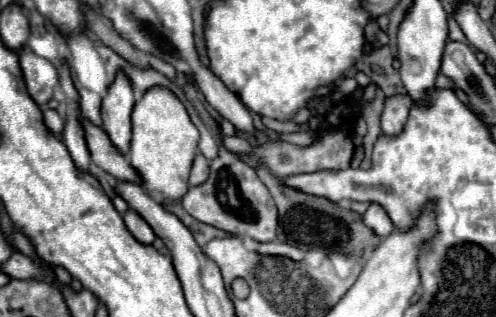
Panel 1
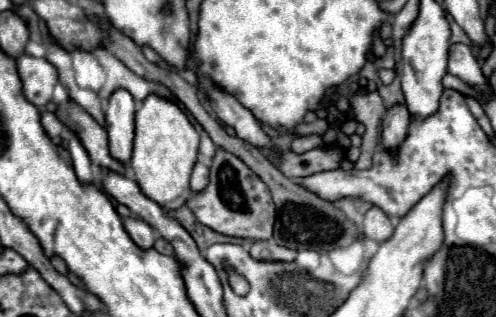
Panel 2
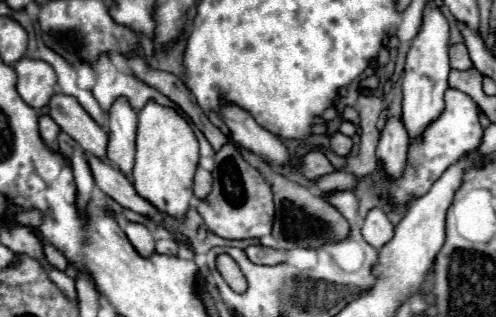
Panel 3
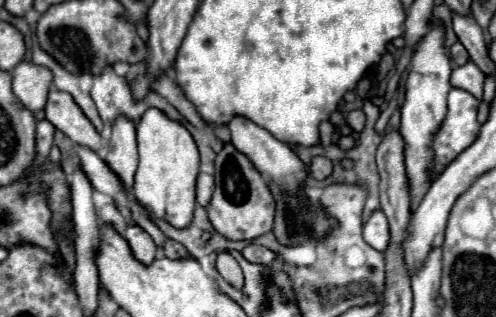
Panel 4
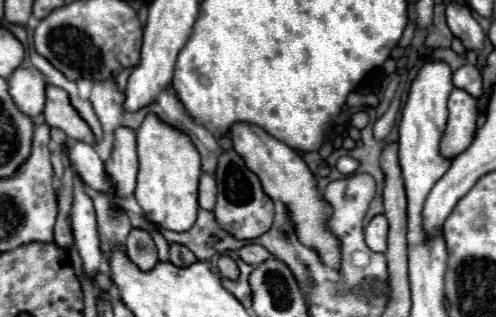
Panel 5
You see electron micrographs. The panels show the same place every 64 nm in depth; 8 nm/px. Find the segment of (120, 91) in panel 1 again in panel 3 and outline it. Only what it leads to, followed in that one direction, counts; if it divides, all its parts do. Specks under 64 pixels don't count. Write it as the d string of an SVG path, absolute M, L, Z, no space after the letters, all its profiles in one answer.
M120 96L116 104L108 110L110 116L110 140L108 140L108 162L120 168L124 174L130 174L134 168L136 154L136 118L138 112Z

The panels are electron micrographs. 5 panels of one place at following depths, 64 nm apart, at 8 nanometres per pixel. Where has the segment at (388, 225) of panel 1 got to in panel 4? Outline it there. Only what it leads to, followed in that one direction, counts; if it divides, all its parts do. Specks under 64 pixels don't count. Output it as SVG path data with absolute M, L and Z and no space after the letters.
M376 210L364 224L364 240L378 252L384 252L390 242L390 228L384 212Z

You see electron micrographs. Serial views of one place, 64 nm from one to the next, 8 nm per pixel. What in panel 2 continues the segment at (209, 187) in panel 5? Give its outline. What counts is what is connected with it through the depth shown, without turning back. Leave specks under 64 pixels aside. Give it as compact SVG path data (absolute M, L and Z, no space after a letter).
M198 160L196 166L194 166L194 170L192 170L190 188L192 188L192 192L200 192L200 190L204 190L206 186L208 186L208 166Z

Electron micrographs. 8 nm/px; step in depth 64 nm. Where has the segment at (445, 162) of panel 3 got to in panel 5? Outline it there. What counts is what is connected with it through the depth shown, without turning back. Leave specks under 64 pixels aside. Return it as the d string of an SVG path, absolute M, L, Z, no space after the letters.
M454 88L448 98L448 112L446 130L440 140L440 154L444 158L454 158L454 148L468 148L476 136L478 100L466 90Z

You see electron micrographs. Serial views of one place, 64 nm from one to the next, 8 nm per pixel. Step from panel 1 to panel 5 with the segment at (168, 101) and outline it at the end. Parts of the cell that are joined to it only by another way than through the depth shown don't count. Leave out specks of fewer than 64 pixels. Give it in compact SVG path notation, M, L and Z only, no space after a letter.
M148 114L144 118L140 128L136 130L136 140L140 170L134 196L144 210L146 220L174 232L190 230L196 222L198 180L202 174L200 154L196 146L192 144L188 134L162 122L156 114Z

